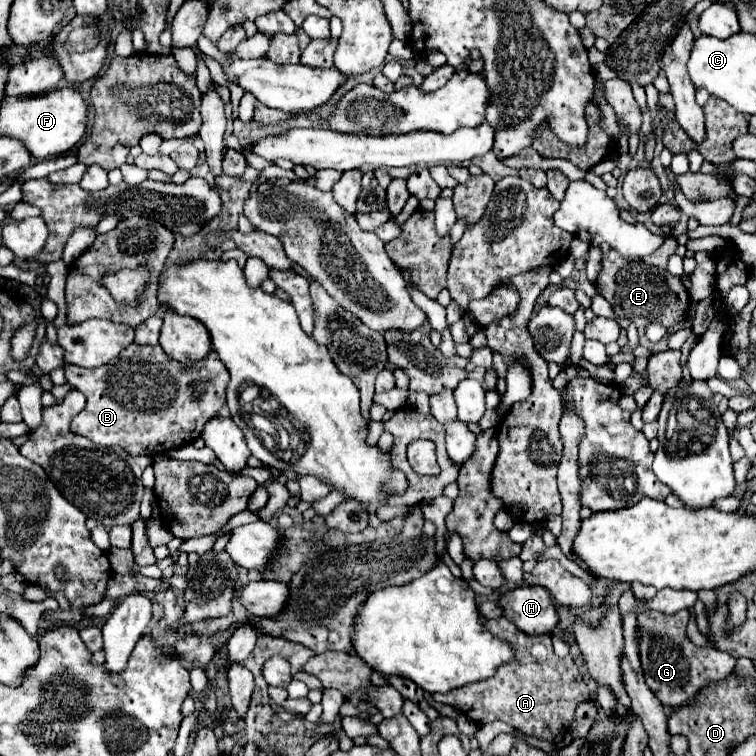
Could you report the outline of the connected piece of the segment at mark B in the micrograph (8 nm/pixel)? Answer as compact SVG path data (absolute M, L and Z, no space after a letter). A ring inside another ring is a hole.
M160 345L126 347L104 367L84 369L64 365L66 381L86 395L86 407L72 419L72 433L84 435L98 445L118 445L130 455L158 455L194 443L204 425L226 403L228 369L214 351L200 363L184 367L170 359Z

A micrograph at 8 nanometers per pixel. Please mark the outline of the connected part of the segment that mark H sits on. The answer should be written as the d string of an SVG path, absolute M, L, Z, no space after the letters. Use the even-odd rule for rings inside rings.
M516 587L502 595L500 605L504 607L506 617L528 635L552 633L558 625L556 603L544 587Z

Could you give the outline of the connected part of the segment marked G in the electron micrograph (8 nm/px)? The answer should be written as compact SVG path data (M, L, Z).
M640 611L638 613L638 643L640 643L640 663L644 671L646 685L652 693L662 701L662 705L678 707L686 705L690 697L694 697L706 683L726 679L736 659L728 653L710 649L710 647L696 647L686 637L686 625L690 619L690 611L678 611L674 615L666 615L660 611Z

